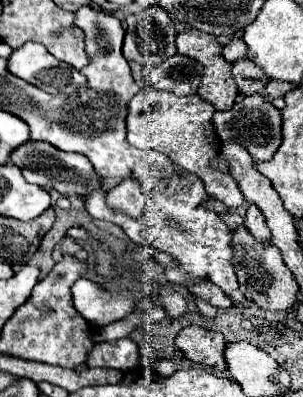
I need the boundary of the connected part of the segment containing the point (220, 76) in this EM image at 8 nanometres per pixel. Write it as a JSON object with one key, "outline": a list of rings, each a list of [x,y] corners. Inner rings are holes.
{"outline":[[[189,29],[189,31],[183,31],[177,35],[177,51],[181,55],[187,55],[195,61],[199,61],[203,67],[205,67],[205,75],[203,75],[203,83],[199,85],[197,89],[197,95],[205,101],[209,101],[217,111],[227,111],[233,107],[235,103],[235,97],[237,97],[237,85],[233,81],[233,75],[231,75],[231,63],[225,61],[223,57],[223,45],[209,33],[201,33],[197,29]]]}

